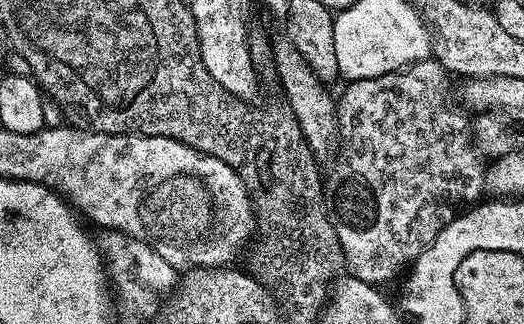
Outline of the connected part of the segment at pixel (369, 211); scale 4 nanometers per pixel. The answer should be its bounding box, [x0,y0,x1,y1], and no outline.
[325,56,485,284]

